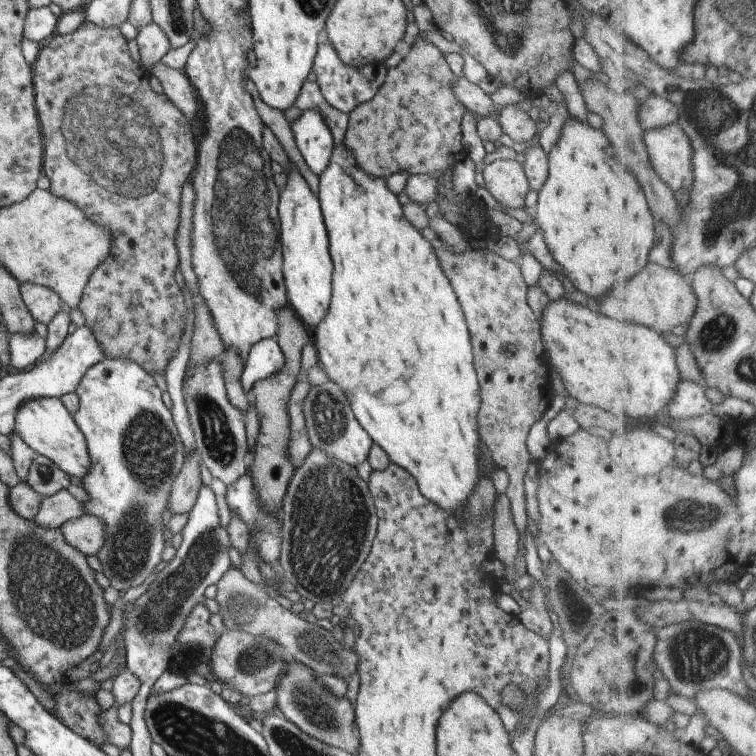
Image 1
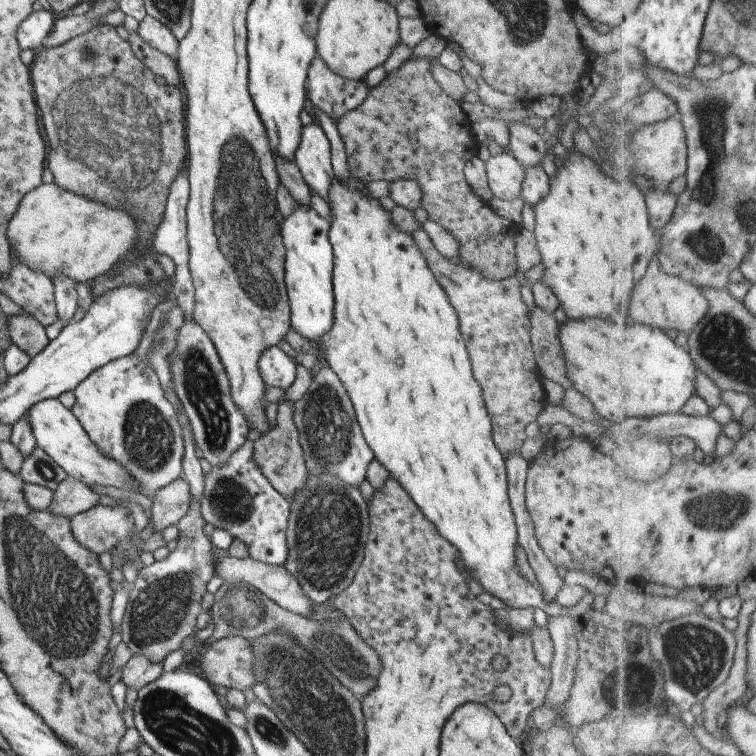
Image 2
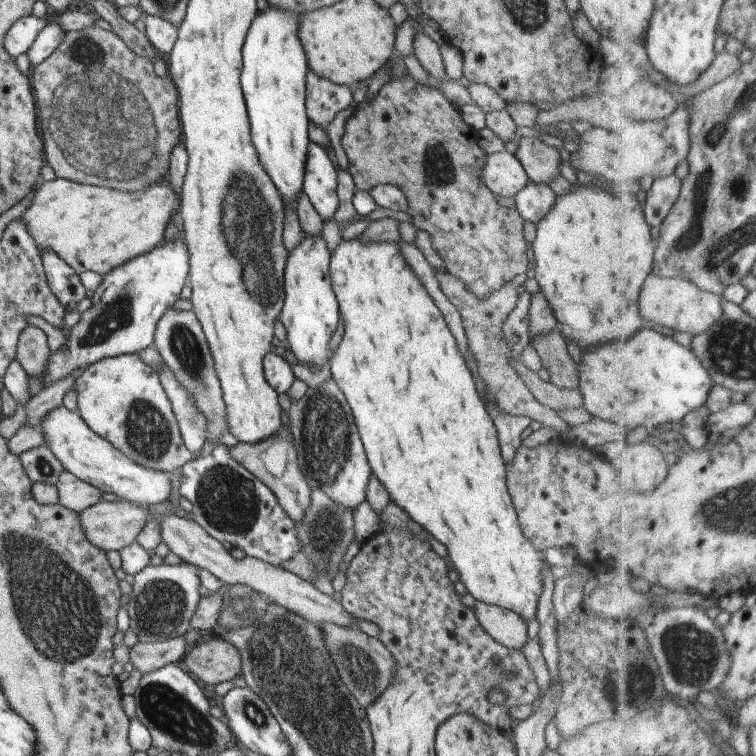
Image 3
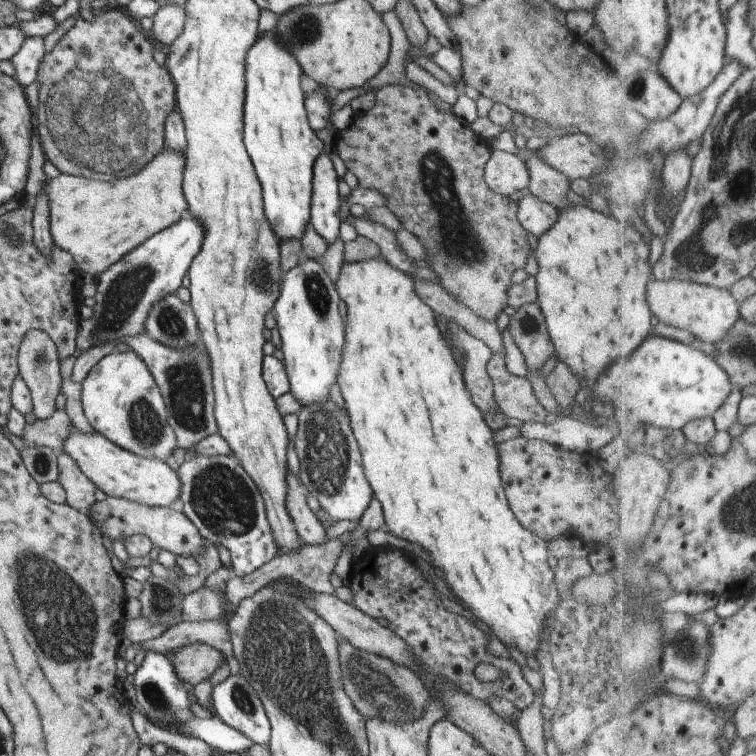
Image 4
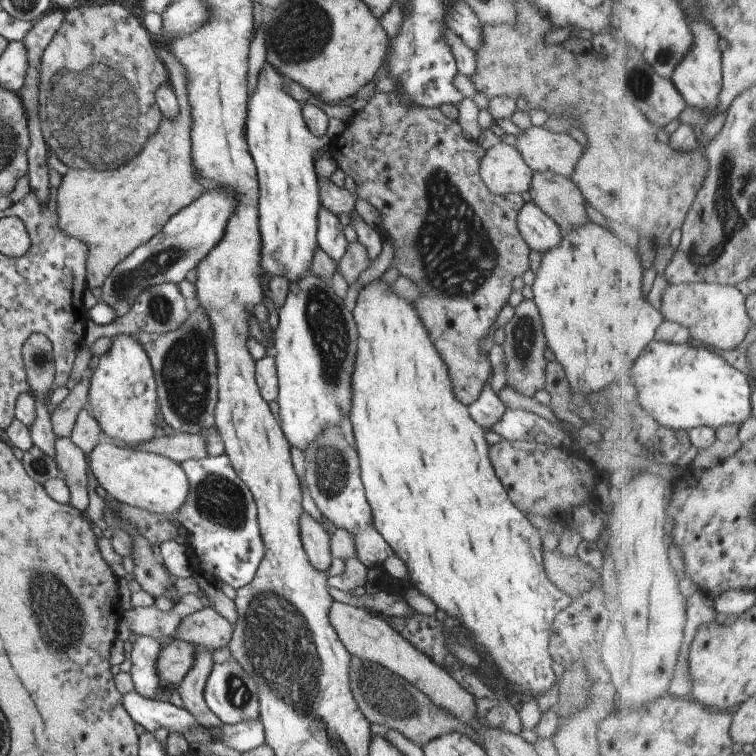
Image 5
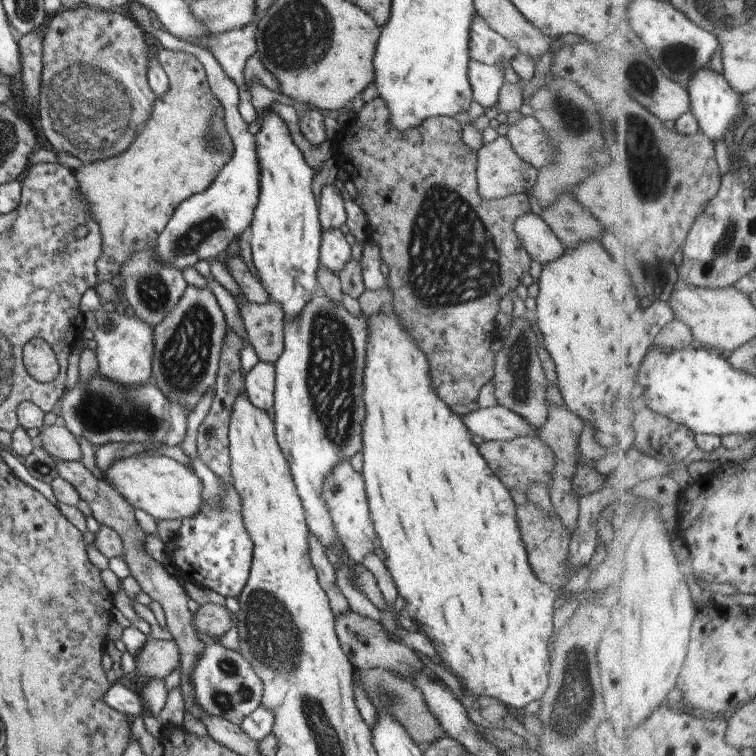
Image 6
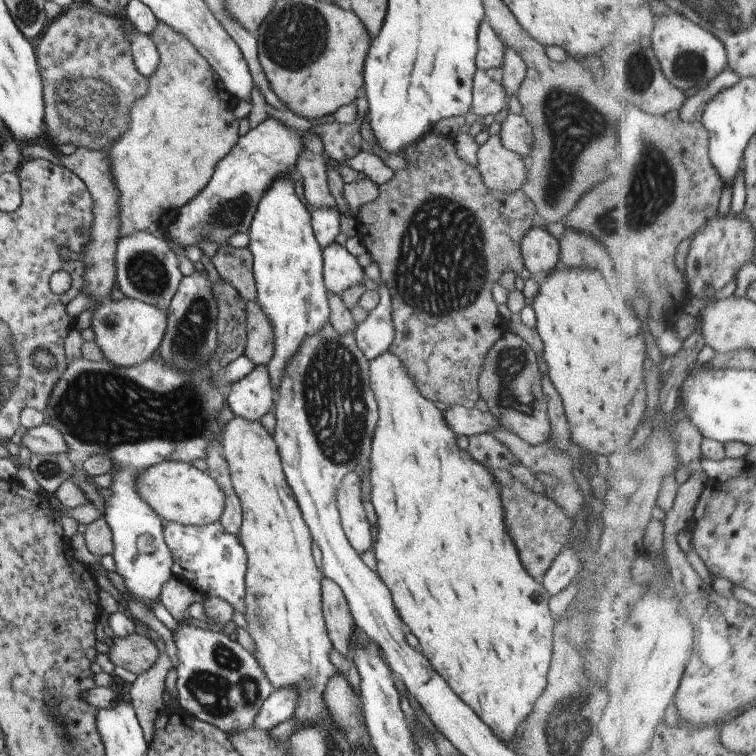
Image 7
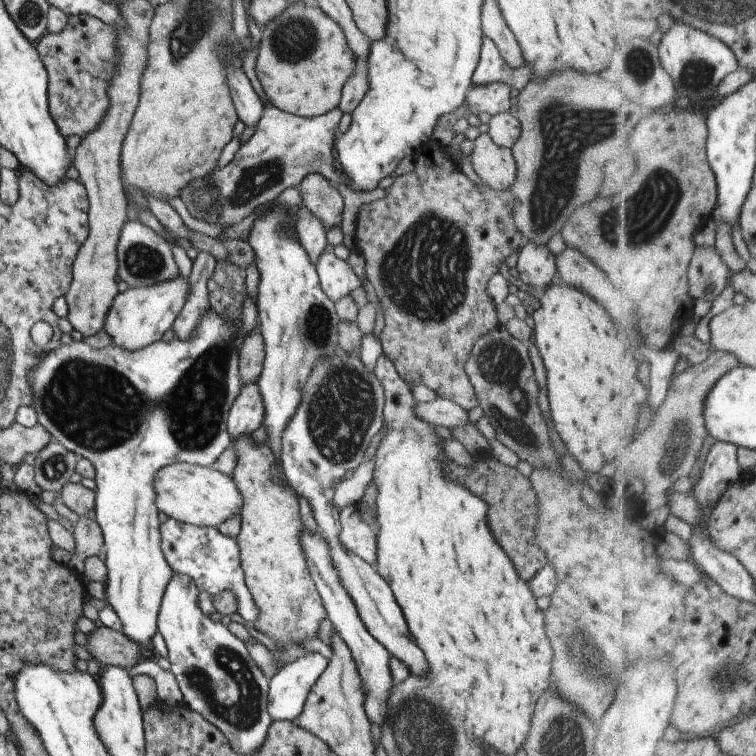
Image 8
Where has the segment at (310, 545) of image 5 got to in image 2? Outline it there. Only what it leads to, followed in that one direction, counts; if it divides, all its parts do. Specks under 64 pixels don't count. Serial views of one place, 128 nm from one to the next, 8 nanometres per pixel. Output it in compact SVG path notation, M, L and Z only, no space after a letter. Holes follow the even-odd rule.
M289 400L279 401L275 424L253 441L253 452L251 452L251 458L253 458L255 466L259 468L259 472L288 501L305 484L305 478L307 478L307 468L305 468L305 460L303 460L303 452L299 444L299 432L295 428L293 415L293 402Z

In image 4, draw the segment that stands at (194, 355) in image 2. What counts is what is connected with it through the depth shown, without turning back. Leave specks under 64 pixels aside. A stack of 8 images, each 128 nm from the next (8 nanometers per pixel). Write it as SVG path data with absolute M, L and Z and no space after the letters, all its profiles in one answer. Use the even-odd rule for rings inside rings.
M175 294L157 300L147 314L145 333L159 344L175 350L198 346L200 335L196 318L189 303L182 302Z

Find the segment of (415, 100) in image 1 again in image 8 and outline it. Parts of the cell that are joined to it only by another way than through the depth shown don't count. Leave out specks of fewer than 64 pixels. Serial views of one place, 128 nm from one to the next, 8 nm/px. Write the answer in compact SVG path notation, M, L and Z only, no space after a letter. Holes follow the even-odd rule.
M428 140L418 146L413 152L414 168L410 172L397 175L393 178L390 187L386 188L385 196L381 199L372 200L364 204L357 211L355 217L355 238L357 251L362 255L365 262L365 275L375 291L377 300L381 304L384 326L380 332L379 342L381 342L382 354L391 360L397 374L409 385L421 384L435 392L436 396L450 400L465 410L471 410L478 406L473 387L465 374L465 360L469 358L469 352L473 348L473 342L489 334L498 325L495 317L494 302L487 296L486 284L489 278L496 272L497 265L505 262L513 252L517 252L521 244L524 243L523 236L515 228L513 222L513 204L515 198L511 190L496 191L484 183L476 185L469 180L457 167L454 160L449 156L447 150L437 144L435 140Z

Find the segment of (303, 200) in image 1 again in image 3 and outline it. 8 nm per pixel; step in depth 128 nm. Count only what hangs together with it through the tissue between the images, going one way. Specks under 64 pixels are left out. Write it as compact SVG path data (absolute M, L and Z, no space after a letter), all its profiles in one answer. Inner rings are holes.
M301 236L299 243L286 256L284 262L283 306L279 312L279 322L287 332L285 346L289 347L299 364L320 370L331 358L329 340L337 326L338 302L333 294L329 274L330 252L321 238Z

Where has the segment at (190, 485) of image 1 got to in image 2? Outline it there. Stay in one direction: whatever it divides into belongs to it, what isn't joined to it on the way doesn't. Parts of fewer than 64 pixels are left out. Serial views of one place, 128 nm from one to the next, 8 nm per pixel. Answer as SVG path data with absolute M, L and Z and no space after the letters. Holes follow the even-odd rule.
M179 476L157 490L151 500L149 524L153 532L162 531L168 525L176 525L187 512L190 505L189 484Z

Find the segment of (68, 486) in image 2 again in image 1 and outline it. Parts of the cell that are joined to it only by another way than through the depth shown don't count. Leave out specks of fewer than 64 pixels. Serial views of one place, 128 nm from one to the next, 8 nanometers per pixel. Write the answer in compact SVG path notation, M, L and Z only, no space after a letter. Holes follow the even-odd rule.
M62 489L52 496L42 498L41 505L31 521L47 529L57 529L67 520L82 515L84 515L82 504L66 489Z

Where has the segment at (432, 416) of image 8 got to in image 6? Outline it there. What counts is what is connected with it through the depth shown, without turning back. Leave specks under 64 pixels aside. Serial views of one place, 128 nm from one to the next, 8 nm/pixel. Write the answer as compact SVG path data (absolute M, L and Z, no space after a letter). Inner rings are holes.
M499 405L471 410L461 416L461 422L469 434L475 434L484 441L504 441L524 436L537 438L541 430L541 427L529 426L519 414Z

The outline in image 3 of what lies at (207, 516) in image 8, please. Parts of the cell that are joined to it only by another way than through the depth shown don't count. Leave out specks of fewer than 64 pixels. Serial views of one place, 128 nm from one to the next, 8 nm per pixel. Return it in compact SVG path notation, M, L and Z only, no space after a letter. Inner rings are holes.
M62 402L57 408L45 412L38 427L41 428L41 434L43 434L43 445L51 450L57 462L62 464L63 470L98 488L101 493L110 492L117 498L144 506L167 500L171 492L168 475L147 470L129 460L125 454L113 448L107 440L93 434L85 426L85 422L81 420L78 413L70 411Z

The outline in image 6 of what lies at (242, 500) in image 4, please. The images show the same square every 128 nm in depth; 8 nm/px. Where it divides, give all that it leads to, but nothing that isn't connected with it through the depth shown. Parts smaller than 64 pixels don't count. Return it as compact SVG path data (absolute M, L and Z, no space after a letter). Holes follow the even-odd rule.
M205 404L188 413L187 422L185 422L185 438L178 445L183 454L188 457L186 467L201 480L201 508L195 514L195 516L199 516L199 524L201 524L201 546L199 546L199 550L193 548L191 538L189 538L189 530L187 530L189 526L183 526L181 540L177 542L177 546L185 554L199 554L199 556L181 556L187 566L187 576L201 576L201 578L193 578L193 580L203 582L205 589L217 592L219 596L231 596L237 599L241 589L245 586L245 581L249 578L252 542L247 536L245 526L243 526L241 502L239 502L239 494L235 490L235 486L233 484L229 484L229 486L219 484L219 478L197 458L196 430L205 414L207 414Z

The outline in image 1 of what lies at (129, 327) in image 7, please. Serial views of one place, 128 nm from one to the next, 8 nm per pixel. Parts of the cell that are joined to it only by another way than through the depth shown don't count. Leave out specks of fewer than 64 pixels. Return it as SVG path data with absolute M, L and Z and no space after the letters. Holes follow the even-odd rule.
M109 357L97 362L92 368L89 368L85 375L81 378L77 389L74 391L74 394L78 397L78 406L74 410L72 415L74 424L79 428L81 434L85 438L85 443L88 449L88 454L90 457L90 468L86 476L83 476L80 480L82 482L82 488L88 494L89 500L86 503L81 503L84 508L84 514L95 516L97 519L100 519L105 526L105 535L104 542L101 546L101 549L96 553L97 560L101 563L103 568L103 575L109 580L109 586L117 590L119 596L129 588L134 588L139 586L144 580L147 580L154 571L158 569L159 565L159 556L163 546L163 536L159 529L159 523L164 526L166 519L168 518L167 514L167 504L168 502L168 493L170 492L171 486L174 484L177 474L181 471L182 463L184 462L184 449L177 435L175 426L173 425L170 412L165 408L163 402L161 401L160 391L157 388L152 376L144 372L143 368L140 368L135 362L126 360L126 359L111 359Z

